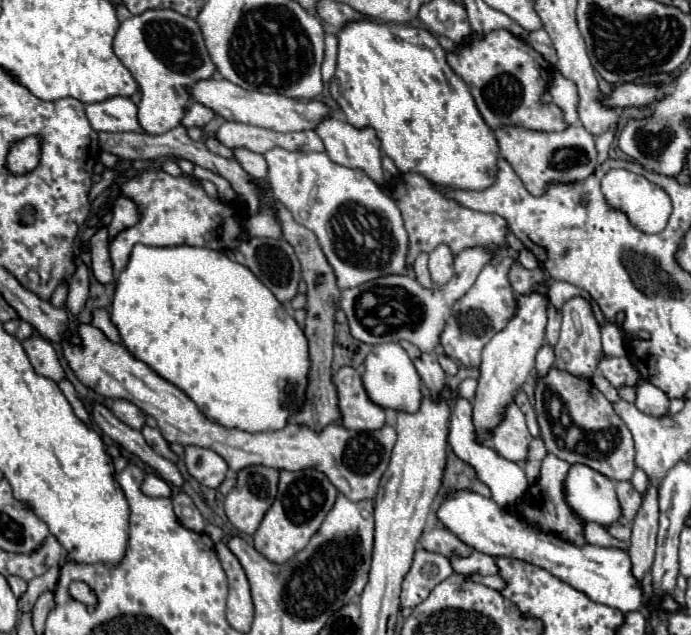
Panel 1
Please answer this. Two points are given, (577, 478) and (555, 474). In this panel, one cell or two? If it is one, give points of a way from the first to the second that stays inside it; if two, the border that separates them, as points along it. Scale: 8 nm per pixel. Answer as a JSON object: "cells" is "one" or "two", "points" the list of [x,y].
{"cells":"two","points":[[570,465],[566,479],[564,479],[564,497],[572,513],[585,522]]}

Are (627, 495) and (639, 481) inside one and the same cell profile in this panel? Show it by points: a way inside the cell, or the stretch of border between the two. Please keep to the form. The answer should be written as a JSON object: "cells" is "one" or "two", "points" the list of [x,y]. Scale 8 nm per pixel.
{"cells":"two","points":[[630,482],[632,484],[632,487],[634,487],[634,489],[636,489],[636,491],[638,491],[638,493],[640,493],[640,495],[643,498]]}

